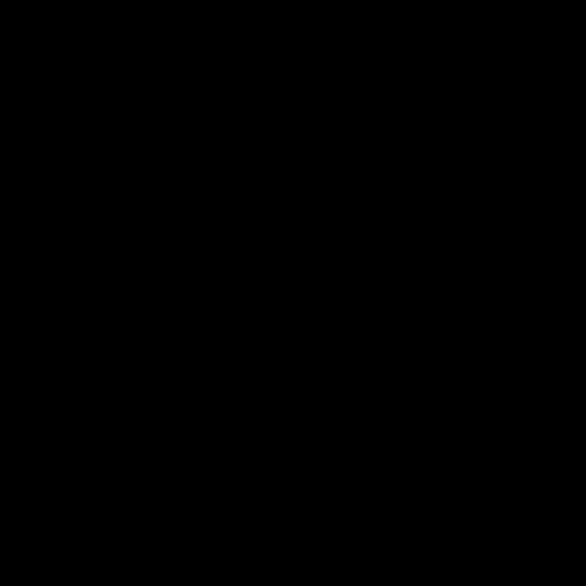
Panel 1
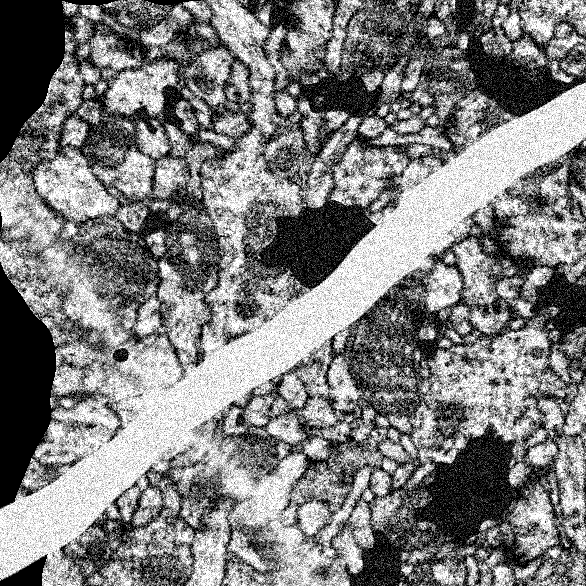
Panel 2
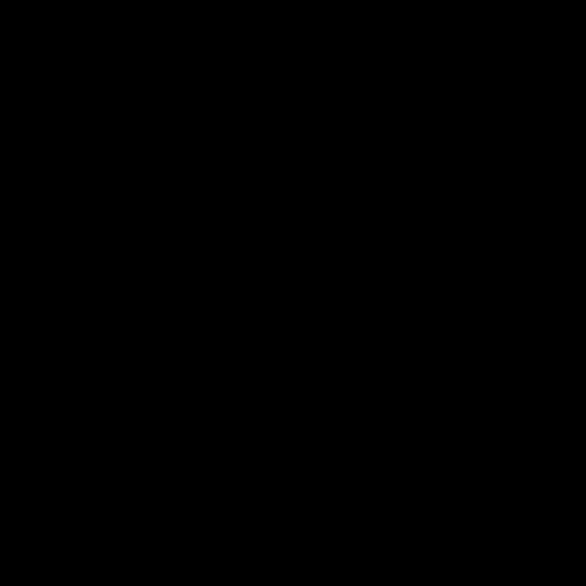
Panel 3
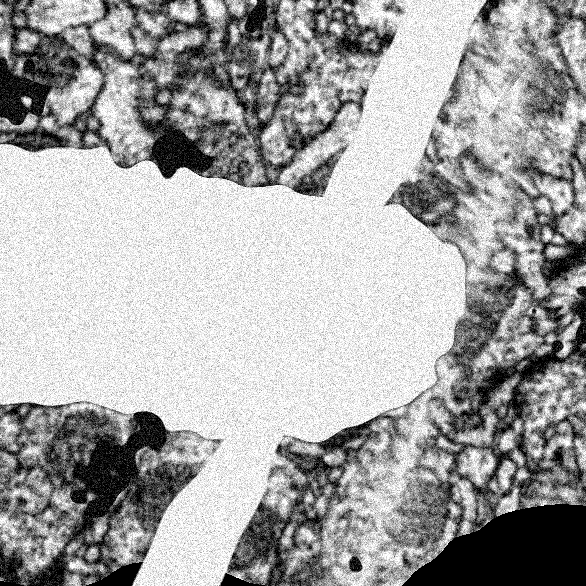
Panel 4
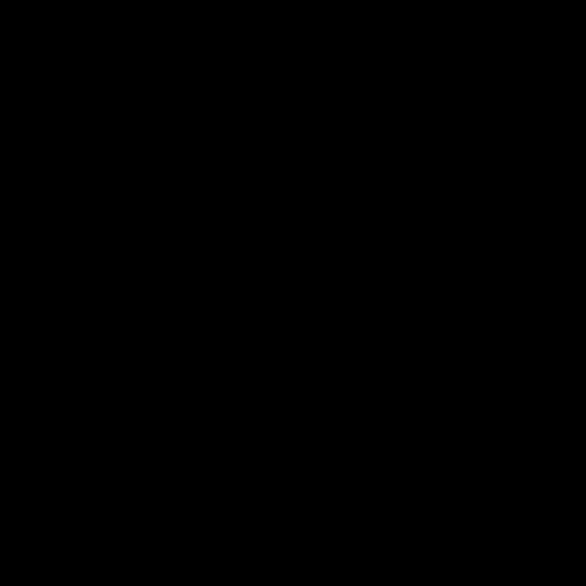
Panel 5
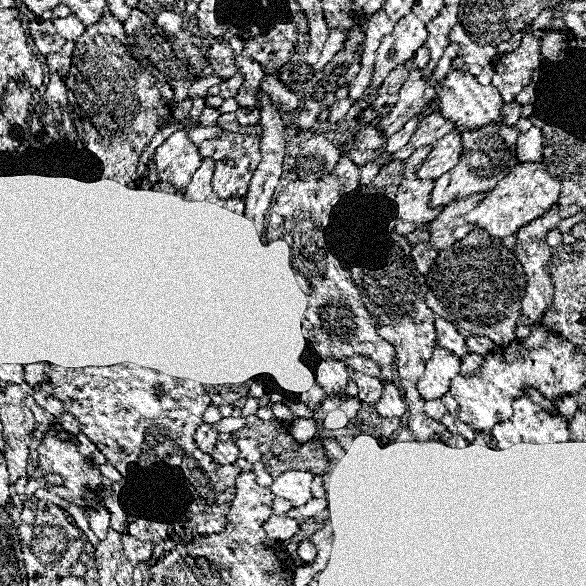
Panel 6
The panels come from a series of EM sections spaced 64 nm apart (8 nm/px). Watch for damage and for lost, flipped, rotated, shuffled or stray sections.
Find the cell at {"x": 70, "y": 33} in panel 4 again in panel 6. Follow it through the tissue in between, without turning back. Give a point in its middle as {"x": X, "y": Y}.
{"x": 441, "y": 159}

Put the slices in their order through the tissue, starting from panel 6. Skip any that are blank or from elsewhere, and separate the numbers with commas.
6, 2, 4

